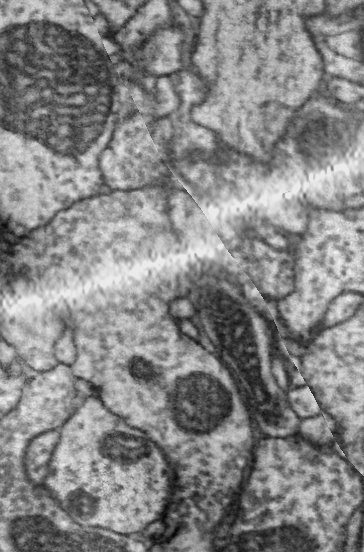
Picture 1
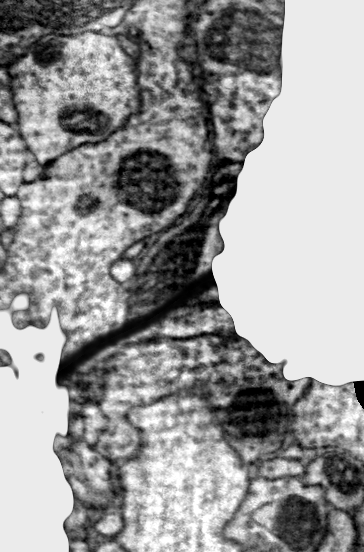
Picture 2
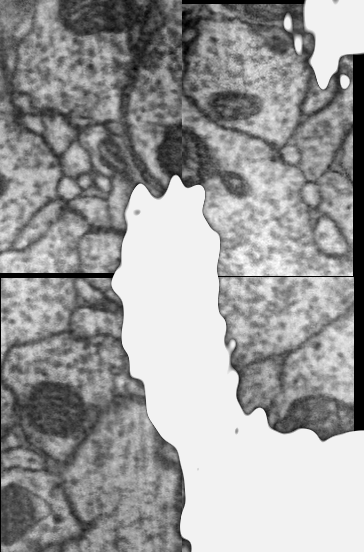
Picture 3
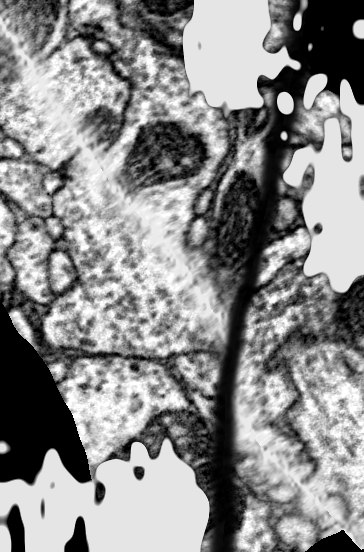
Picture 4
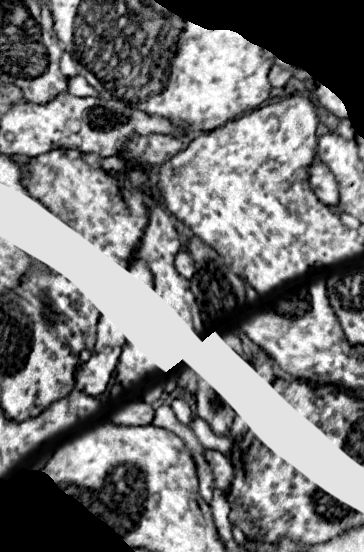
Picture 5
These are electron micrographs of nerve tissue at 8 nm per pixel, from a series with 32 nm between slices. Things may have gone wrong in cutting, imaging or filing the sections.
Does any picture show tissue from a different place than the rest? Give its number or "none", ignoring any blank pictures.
none

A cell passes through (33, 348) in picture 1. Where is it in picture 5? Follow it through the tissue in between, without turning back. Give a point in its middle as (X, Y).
(356, 196)

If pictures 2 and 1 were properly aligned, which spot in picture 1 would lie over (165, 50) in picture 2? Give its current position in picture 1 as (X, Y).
(194, 530)

